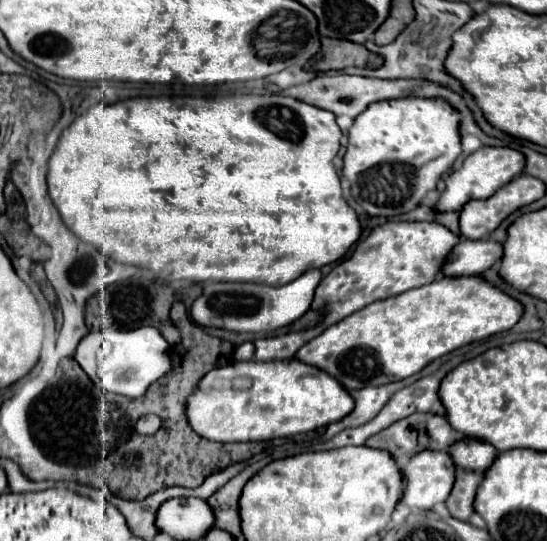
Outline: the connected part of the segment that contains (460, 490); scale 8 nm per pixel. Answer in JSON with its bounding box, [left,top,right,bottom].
[445,471,483,521]

